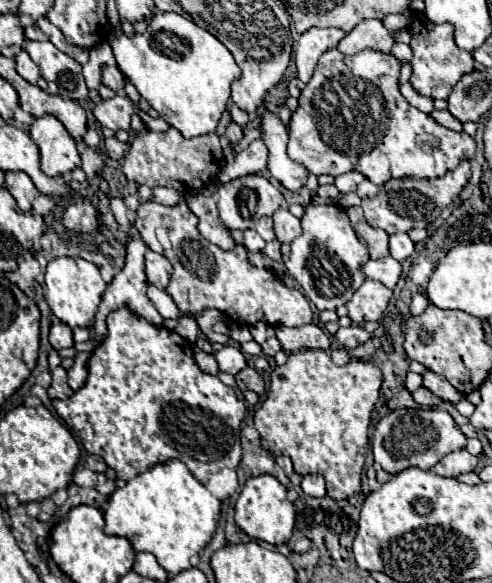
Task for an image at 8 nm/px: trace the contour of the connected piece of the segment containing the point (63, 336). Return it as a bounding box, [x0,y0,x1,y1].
[49,317,73,349]

